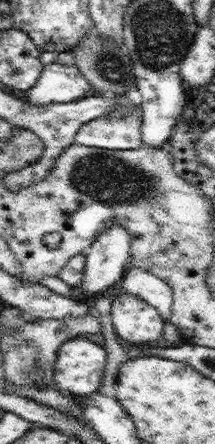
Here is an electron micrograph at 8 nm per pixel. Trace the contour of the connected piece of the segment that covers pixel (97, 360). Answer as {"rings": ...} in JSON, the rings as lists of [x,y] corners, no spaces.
{"rings":[[[88,338],[69,339],[58,348],[53,387],[70,396],[92,395],[103,383],[107,351]]]}

